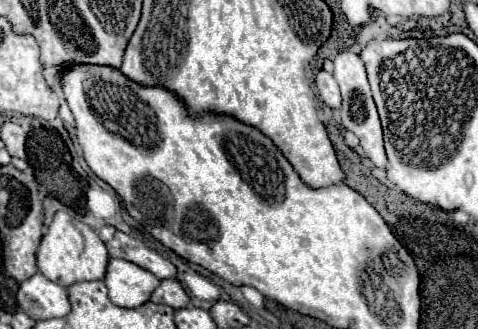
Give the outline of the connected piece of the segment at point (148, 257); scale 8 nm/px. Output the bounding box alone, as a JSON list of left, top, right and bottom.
[105,232,177,280]

